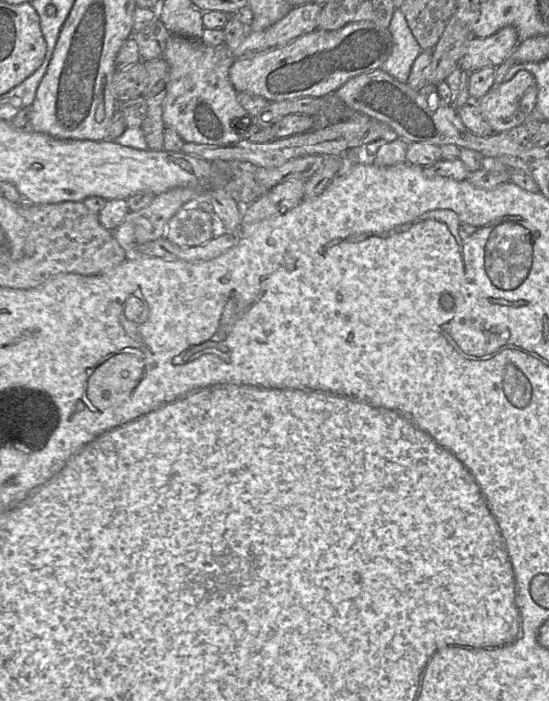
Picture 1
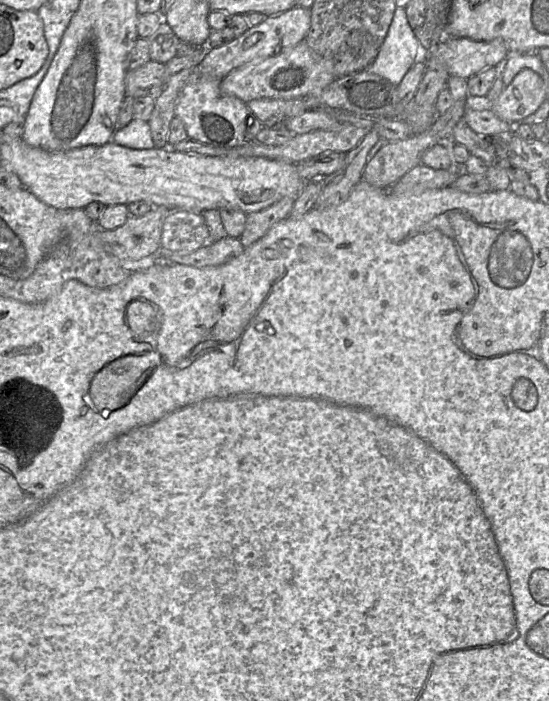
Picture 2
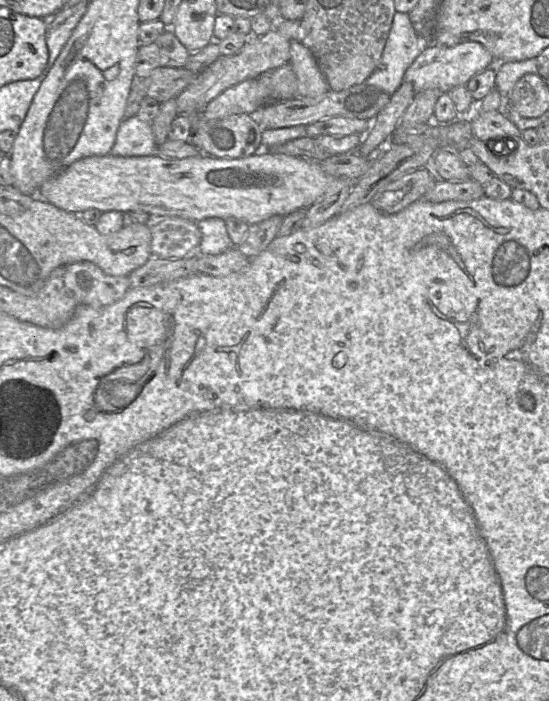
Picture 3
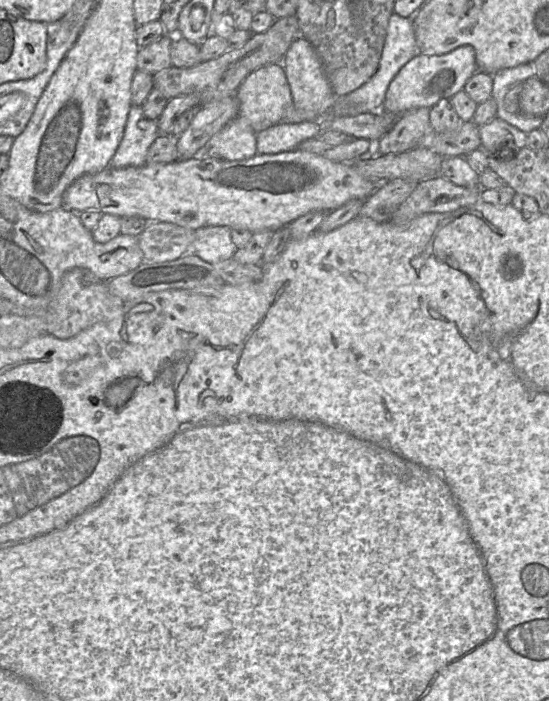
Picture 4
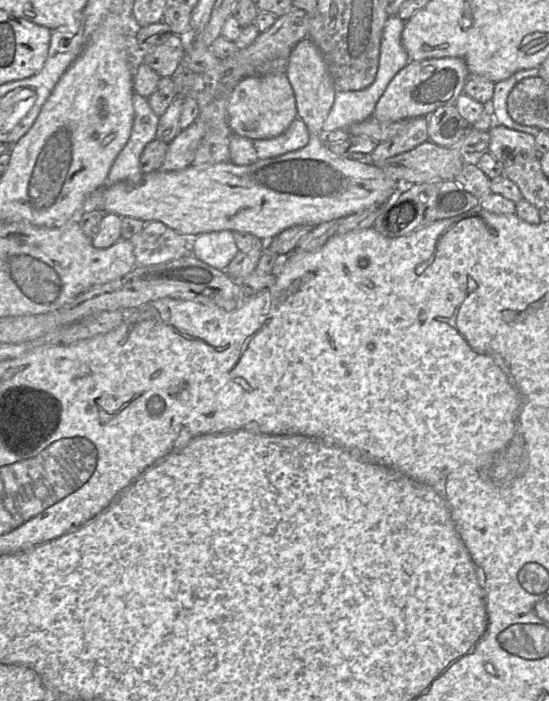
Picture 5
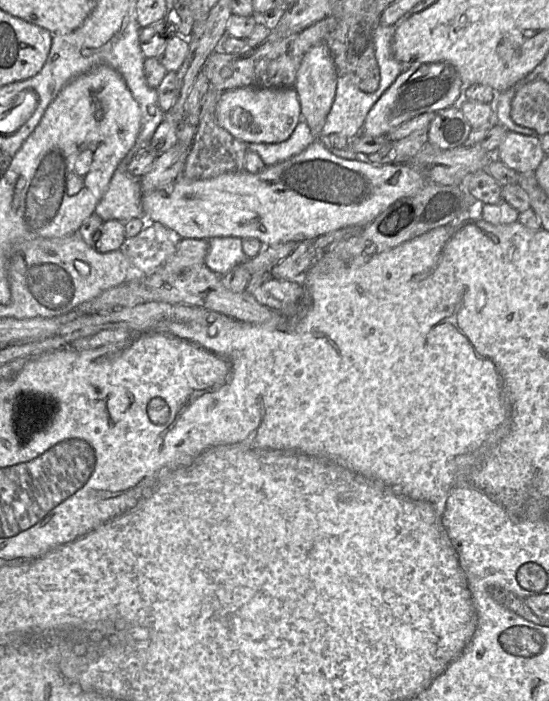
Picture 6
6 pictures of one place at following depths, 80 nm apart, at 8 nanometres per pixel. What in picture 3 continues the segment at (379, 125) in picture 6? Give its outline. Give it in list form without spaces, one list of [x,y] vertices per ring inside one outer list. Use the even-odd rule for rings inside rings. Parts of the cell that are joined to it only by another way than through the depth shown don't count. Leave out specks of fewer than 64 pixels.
[[[468,41],[453,47],[430,44],[406,70],[403,81],[412,83],[415,93],[426,89],[448,93],[456,86],[466,85],[479,72],[497,64],[493,55],[478,42]]]

